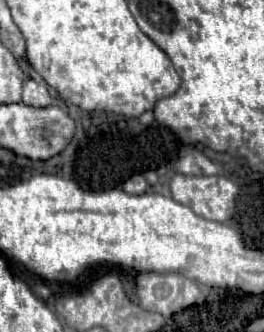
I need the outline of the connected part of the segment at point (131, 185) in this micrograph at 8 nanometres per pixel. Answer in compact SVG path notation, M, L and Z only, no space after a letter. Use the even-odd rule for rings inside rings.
M134 174L134 176L130 176L126 182L124 182L124 186L122 186L128 194L144 194L144 190L148 188L148 182L146 182L146 178L142 176L142 174Z

